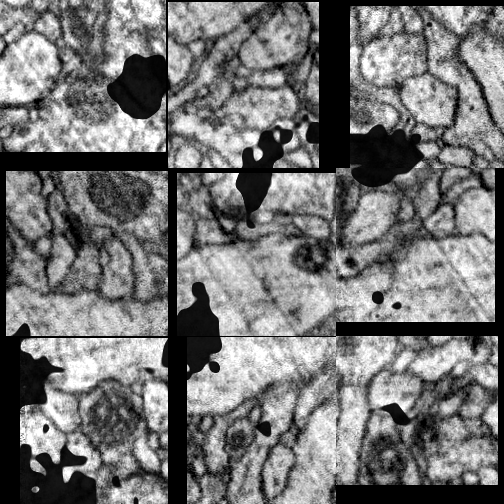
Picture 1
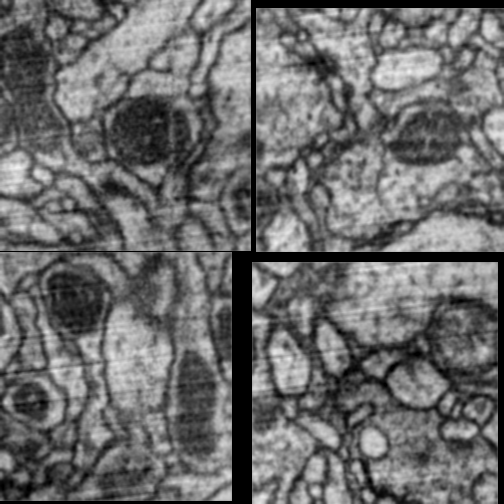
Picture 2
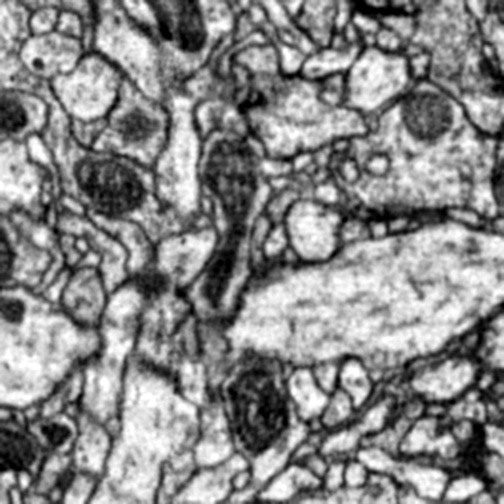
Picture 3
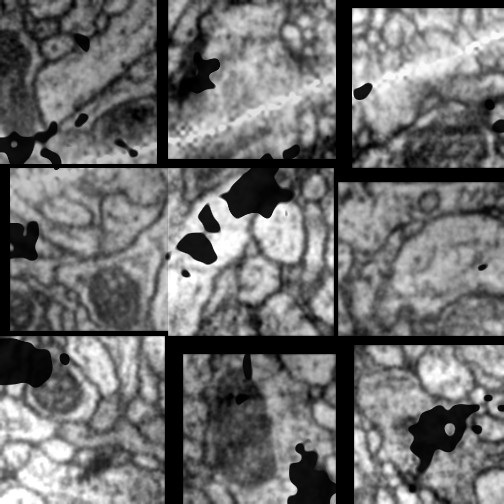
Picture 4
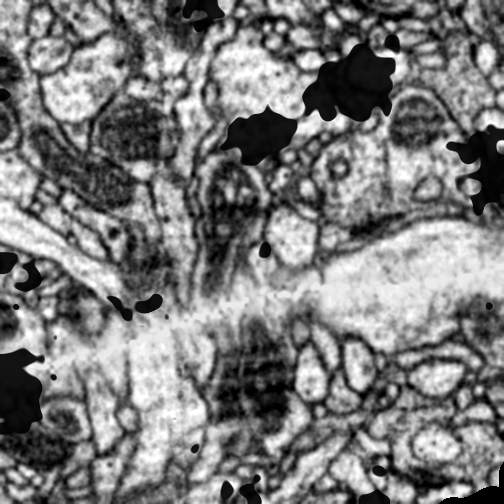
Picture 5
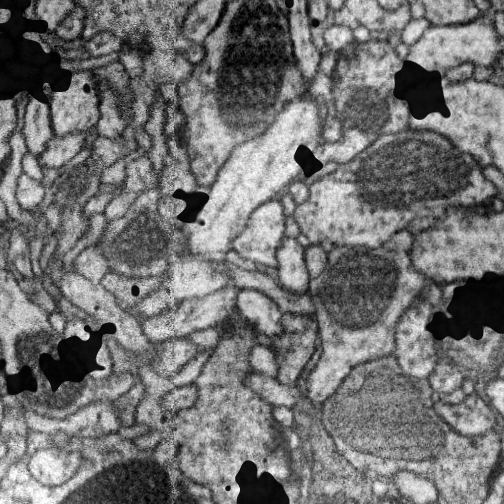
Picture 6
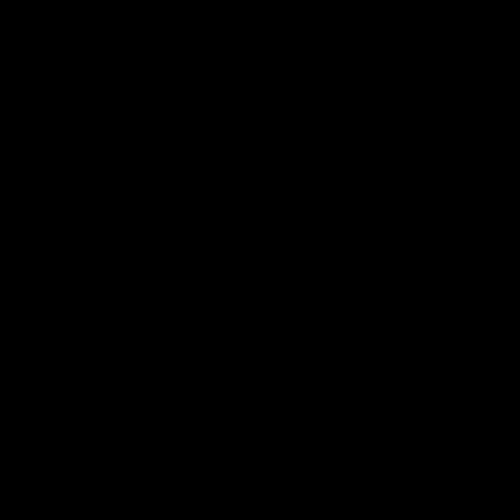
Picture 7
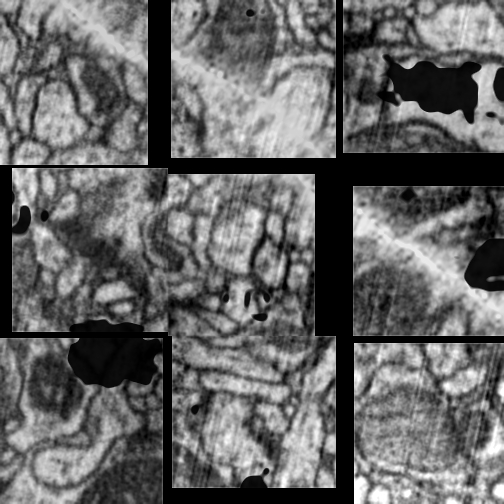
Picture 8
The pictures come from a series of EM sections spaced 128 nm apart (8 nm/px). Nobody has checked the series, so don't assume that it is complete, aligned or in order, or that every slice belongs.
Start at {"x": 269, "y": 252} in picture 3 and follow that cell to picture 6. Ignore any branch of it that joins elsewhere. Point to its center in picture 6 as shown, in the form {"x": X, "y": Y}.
{"x": 195, "y": 315}

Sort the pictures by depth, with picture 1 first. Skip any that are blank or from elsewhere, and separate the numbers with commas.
1, 3, 5, 2, 4, 6, 8

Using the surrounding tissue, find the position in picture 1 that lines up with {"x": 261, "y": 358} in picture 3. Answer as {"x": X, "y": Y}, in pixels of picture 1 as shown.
{"x": 112, "y": 359}

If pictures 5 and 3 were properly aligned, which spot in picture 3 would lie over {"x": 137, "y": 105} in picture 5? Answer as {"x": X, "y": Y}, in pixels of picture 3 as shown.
{"x": 147, "y": 103}

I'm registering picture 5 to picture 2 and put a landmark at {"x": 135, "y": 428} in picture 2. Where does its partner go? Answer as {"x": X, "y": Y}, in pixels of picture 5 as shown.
{"x": 166, "y": 430}

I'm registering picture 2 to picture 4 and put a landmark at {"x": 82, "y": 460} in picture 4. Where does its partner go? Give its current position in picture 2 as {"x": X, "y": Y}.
{"x": 55, "y": 459}

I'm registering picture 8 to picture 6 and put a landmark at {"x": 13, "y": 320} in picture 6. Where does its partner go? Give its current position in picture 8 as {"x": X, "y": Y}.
{"x": 31, "y": 321}

